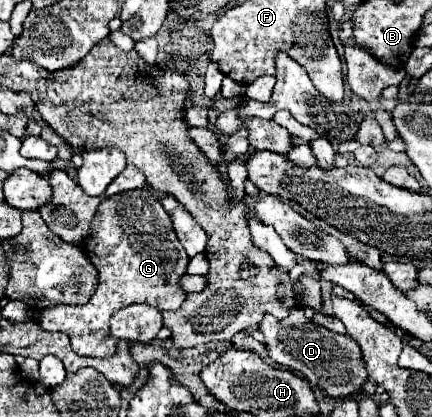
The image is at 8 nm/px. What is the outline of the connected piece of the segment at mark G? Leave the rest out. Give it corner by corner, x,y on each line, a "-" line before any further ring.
146,188
130,190
126,200
120,194
112,196
112,198
104,200
100,204
98,212
94,214
94,220
92,220
94,224
90,224
90,234
84,238
84,244
82,244
86,256
90,256
90,262
98,270
98,288
92,294
92,298
88,300
88,304
84,304
84,306
58,304
58,306
38,310
34,314
34,320
42,330
66,332
70,336
72,350
80,356
92,356
92,358
114,356
116,340
106,340
104,336
108,334
108,328
110,328
108,320
116,310
136,304
136,302
154,306
158,310
176,310
182,304
182,300
186,300
186,292
180,286
180,278
186,274
190,258
188,258
186,250
182,248
180,240
176,238
176,232
172,228
172,218
162,208
160,200
156,200
154,196
144,196
142,192
150,192
150,190
146,190

